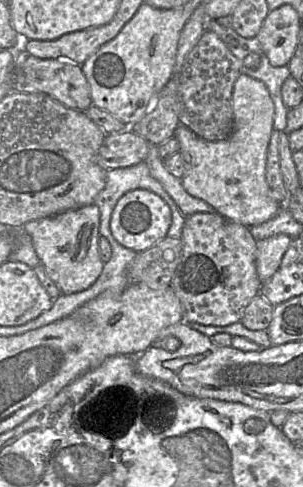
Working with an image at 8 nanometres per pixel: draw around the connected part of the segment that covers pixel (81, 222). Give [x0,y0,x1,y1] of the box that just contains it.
[22,203,103,294]

